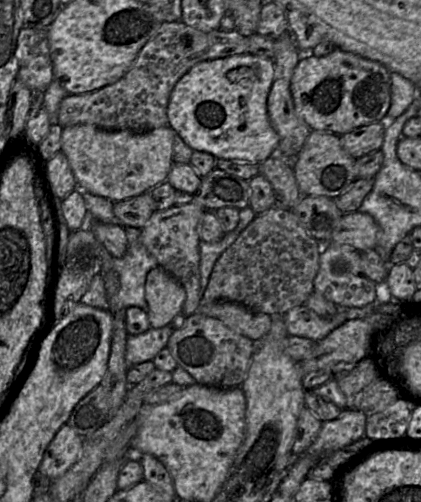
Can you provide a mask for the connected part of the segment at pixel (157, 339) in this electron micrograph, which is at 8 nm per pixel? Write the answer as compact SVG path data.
M175 317L171 324L162 328L149 328L138 335L127 335L125 350L127 369L136 364L152 361L157 353L167 346L168 339L180 320L180 317Z

